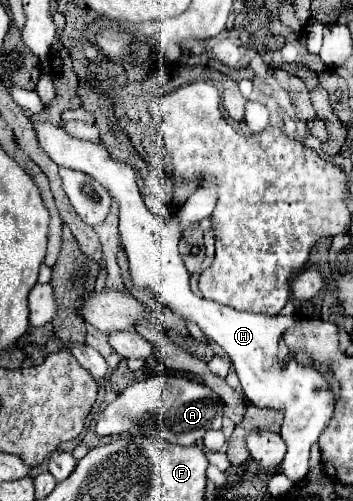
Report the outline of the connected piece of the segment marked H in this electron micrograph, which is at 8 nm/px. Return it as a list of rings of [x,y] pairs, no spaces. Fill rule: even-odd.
[[[28,114],[28,118],[34,124],[38,142],[42,150],[64,168],[80,170],[100,184],[104,184],[112,198],[120,206],[120,240],[124,244],[130,274],[134,284],[140,288],[150,288],[155,298],[166,303],[180,318],[192,320],[200,326],[204,336],[212,342],[216,342],[232,360],[234,370],[240,378],[242,392],[246,394],[248,402],[256,408],[270,408],[284,412],[284,422],[280,436],[288,444],[286,458],[282,462],[282,474],[286,474],[292,482],[304,480],[308,474],[308,458],[312,444],[318,442],[320,434],[328,428],[332,416],[334,416],[334,392],[326,384],[324,376],[314,366],[300,366],[296,360],[290,360],[288,364],[278,366],[278,340],[286,328],[290,328],[296,322],[296,316],[266,316],[266,314],[252,314],[252,312],[240,312],[232,310],[228,306],[220,306],[212,300],[198,298],[190,290],[188,272],[186,266],[178,254],[178,242],[188,226],[192,222],[198,222],[204,216],[210,216],[216,206],[216,182],[208,182],[200,186],[196,192],[190,194],[186,204],[172,216],[170,224],[160,222],[144,204],[134,170],[124,164],[118,158],[110,158],[106,146],[102,142],[86,142],[76,140],[62,126],[56,126],[52,122],[36,122],[34,114]]]

